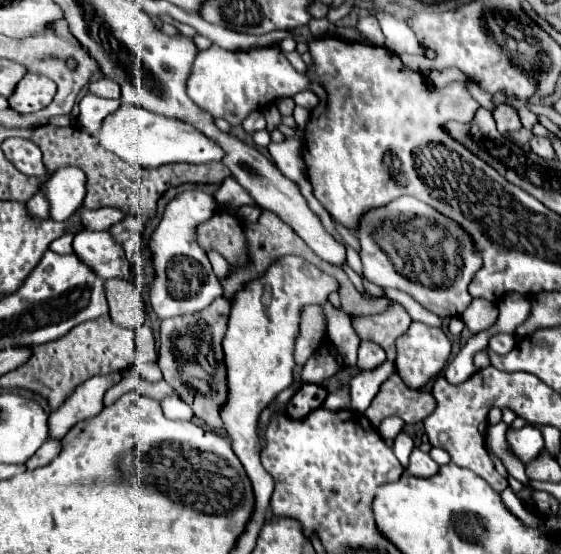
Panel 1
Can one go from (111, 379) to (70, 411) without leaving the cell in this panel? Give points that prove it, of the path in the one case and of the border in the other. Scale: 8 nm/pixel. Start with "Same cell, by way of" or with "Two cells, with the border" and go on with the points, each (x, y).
Same cell, by way of (79, 394)

